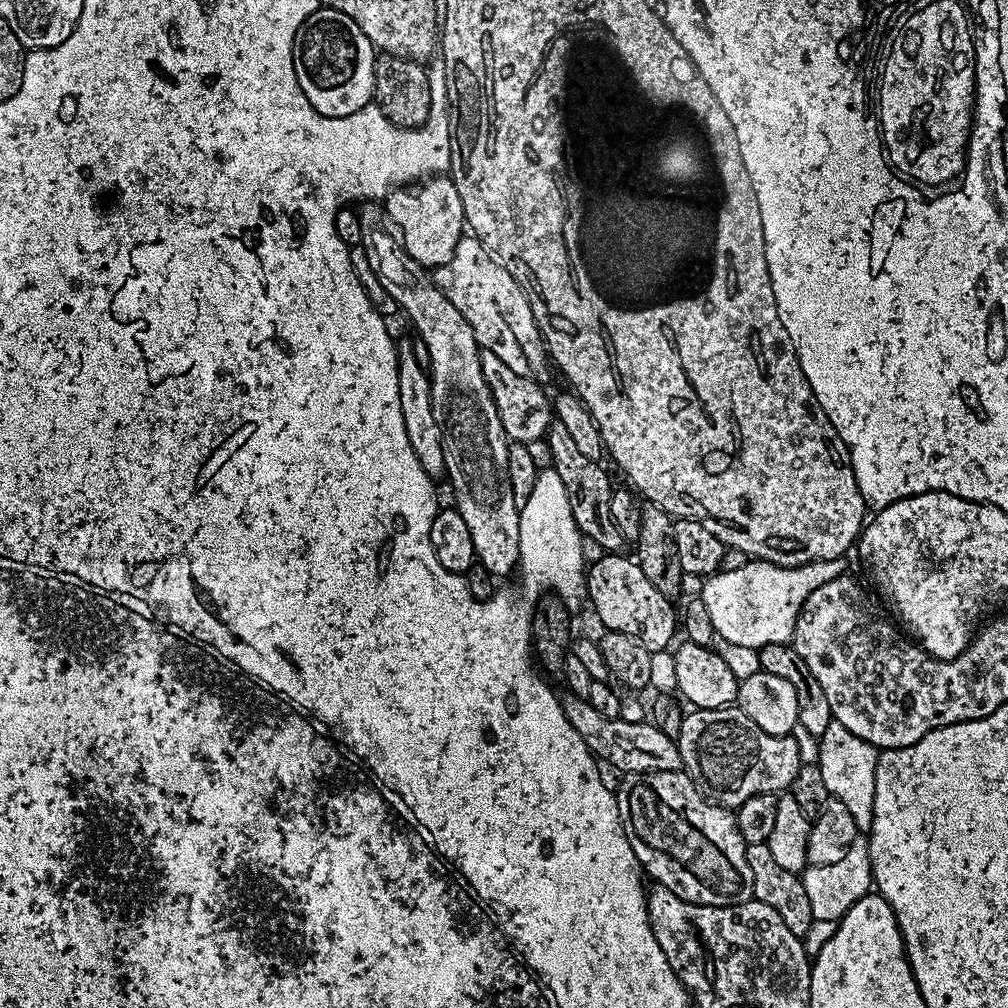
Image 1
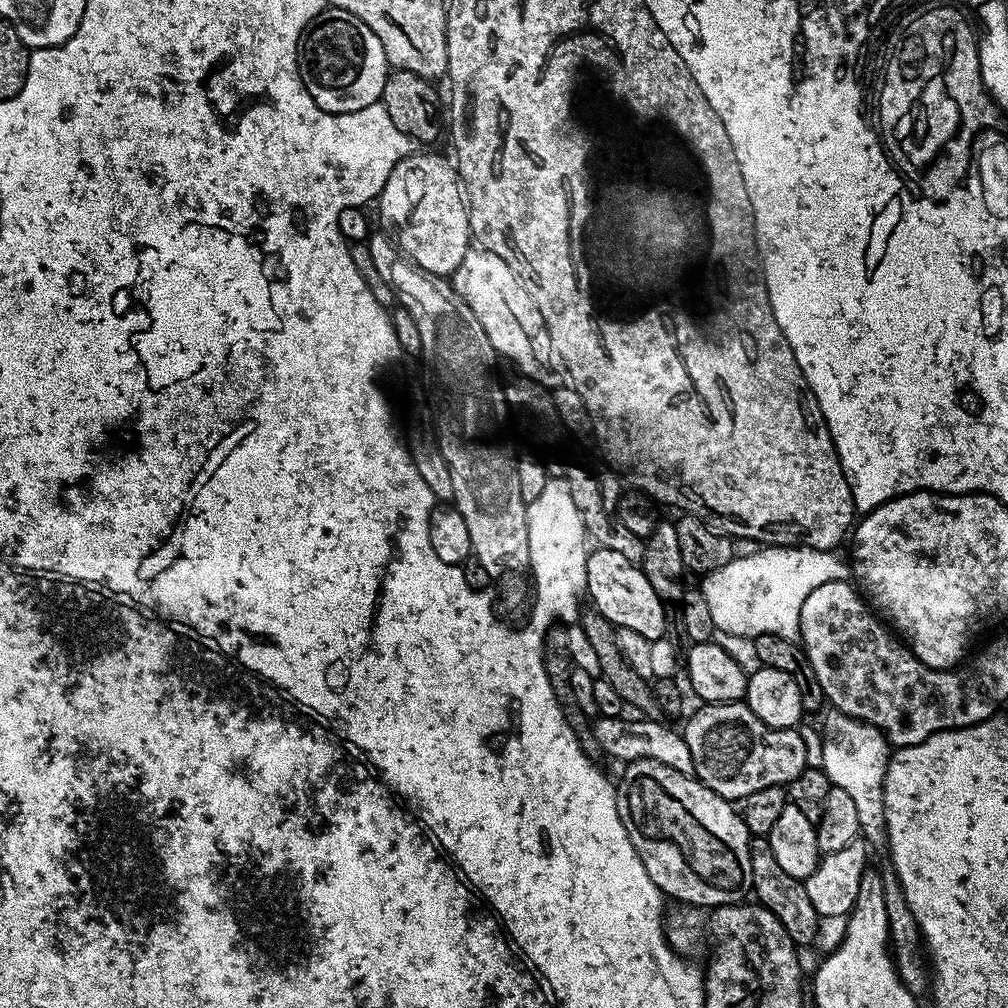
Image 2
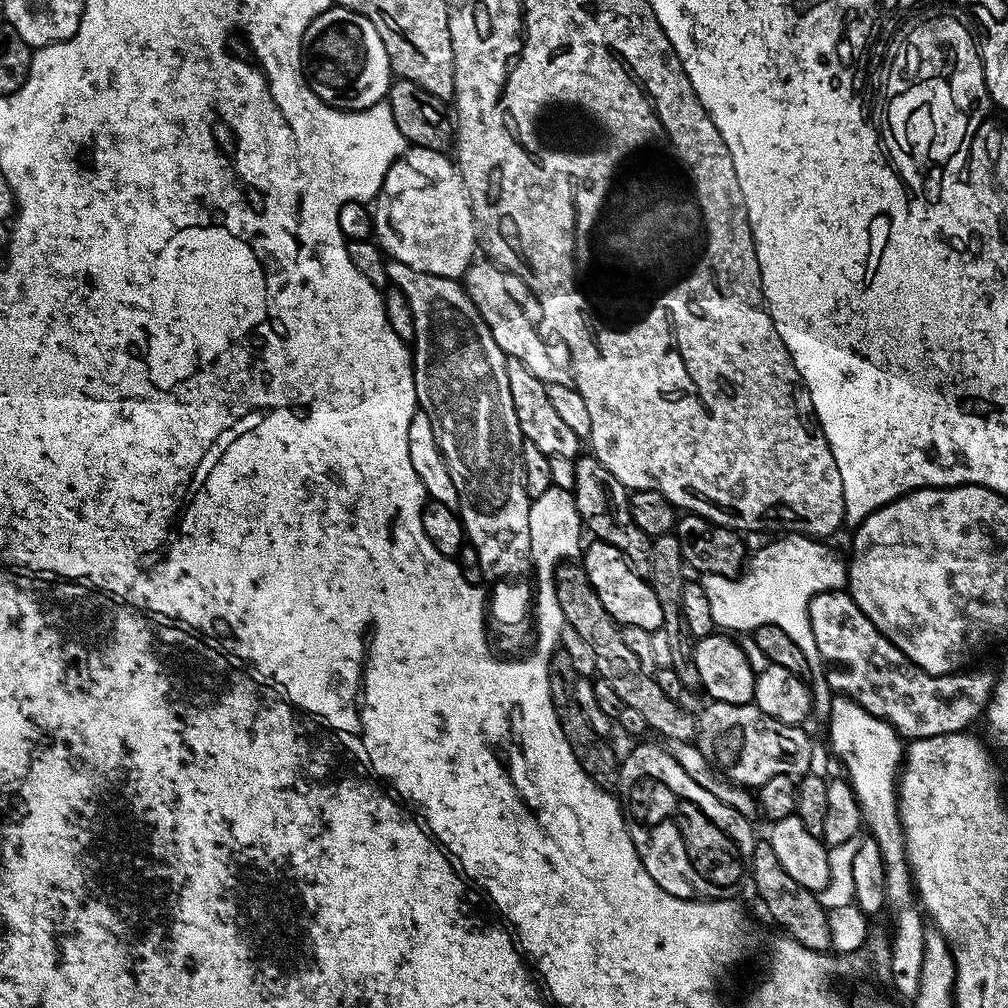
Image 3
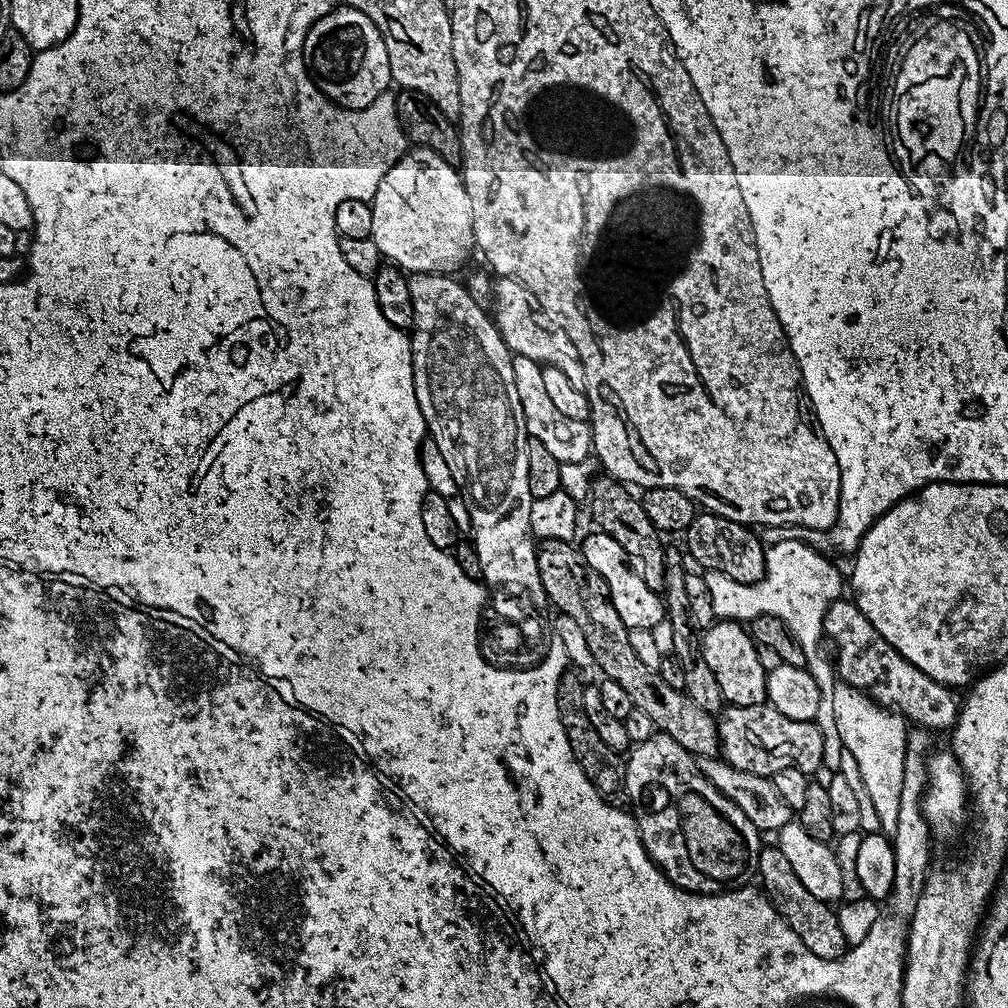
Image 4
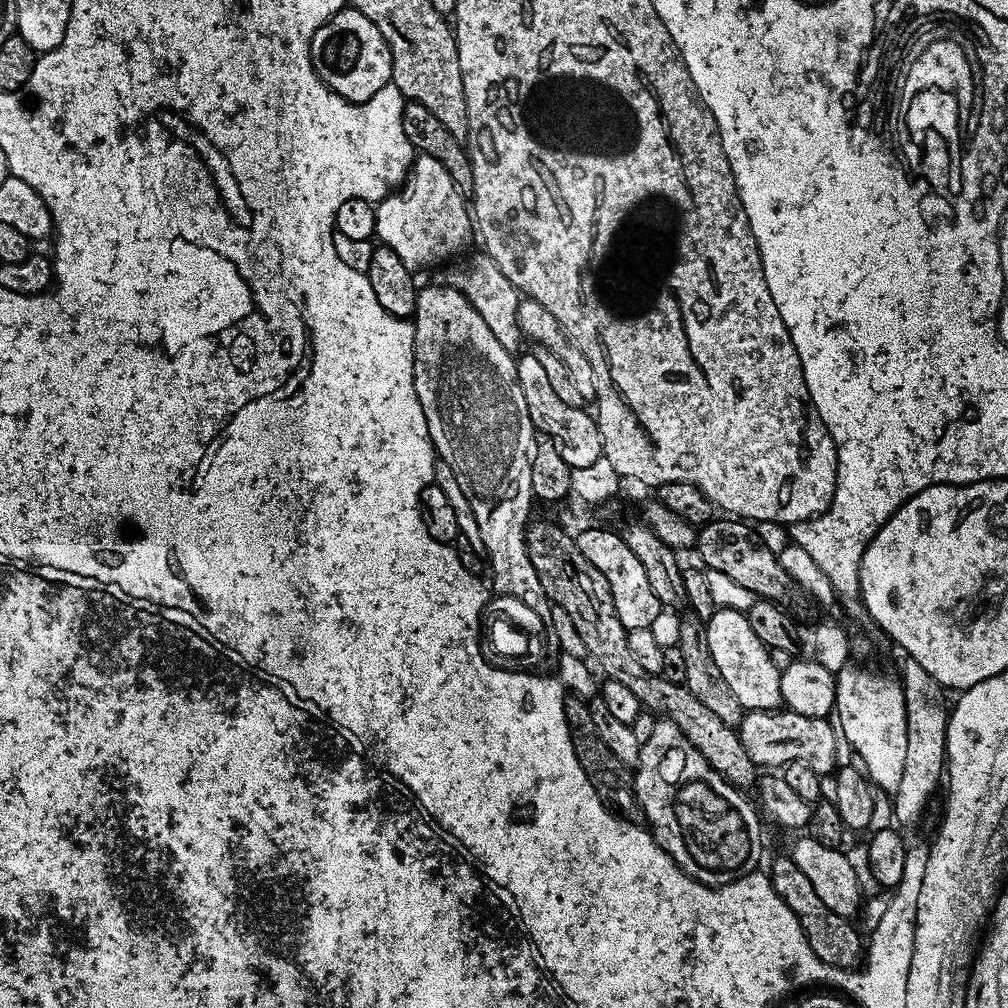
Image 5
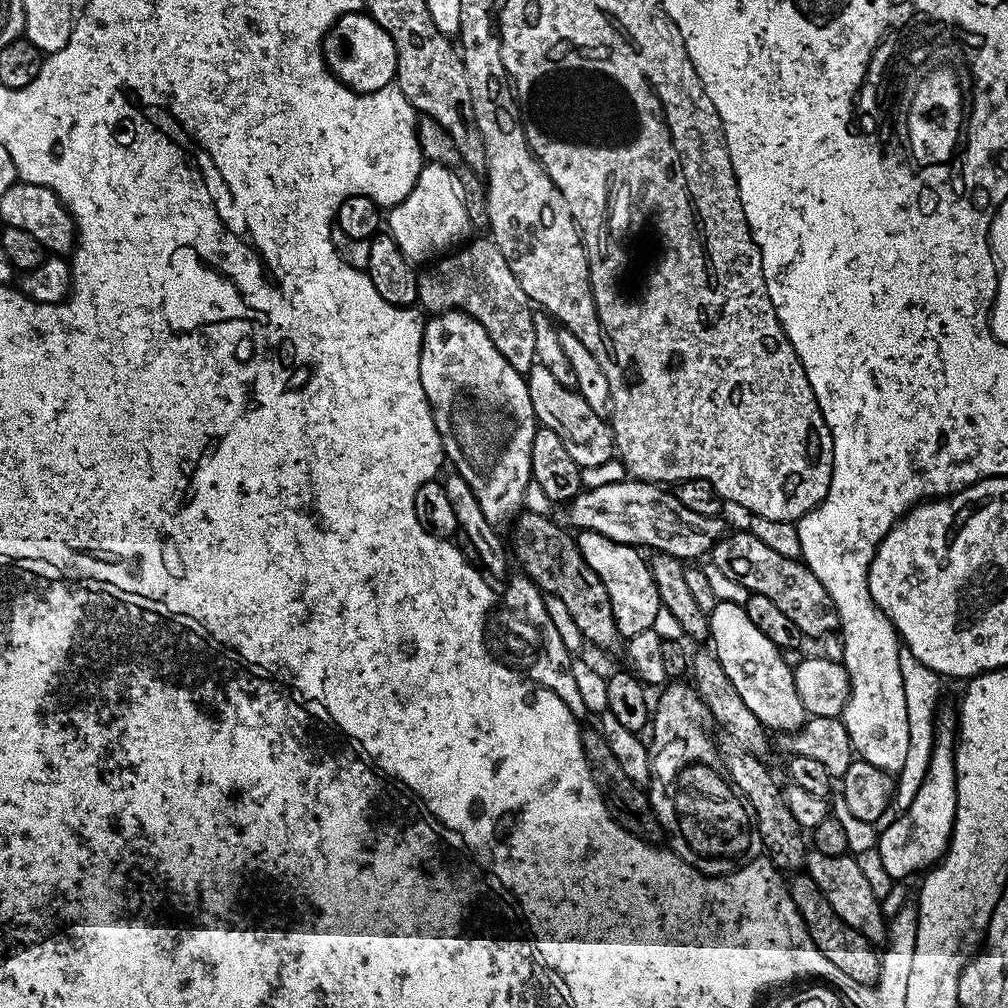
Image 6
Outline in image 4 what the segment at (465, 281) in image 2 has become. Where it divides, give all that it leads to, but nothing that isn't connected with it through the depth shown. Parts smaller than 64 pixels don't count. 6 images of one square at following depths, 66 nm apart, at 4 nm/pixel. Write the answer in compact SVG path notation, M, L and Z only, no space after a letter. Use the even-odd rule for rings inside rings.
M507 278L497 279L494 288L498 293L498 300L500 296L500 313L495 313L494 316L496 329L500 331L502 338L508 344L509 352L560 369L578 390L586 390L585 367L577 357L574 344L570 342L569 336L564 331L557 328L552 328L550 331L540 325L541 317L534 311L534 301L530 290L526 290L526 286L519 280Z

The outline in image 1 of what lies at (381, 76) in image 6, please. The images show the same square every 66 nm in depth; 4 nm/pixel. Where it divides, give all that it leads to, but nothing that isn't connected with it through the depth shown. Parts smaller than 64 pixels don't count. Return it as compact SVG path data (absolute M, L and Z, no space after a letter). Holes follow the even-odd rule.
M317 7L316 11L306 18L306 22L298 30L294 42L294 74L298 78L298 86L302 94L318 110L318 114L335 118L347 118L355 112L363 112L373 103L376 91L376 58L377 49L373 48L370 38L362 34L358 22L346 14L333 8Z

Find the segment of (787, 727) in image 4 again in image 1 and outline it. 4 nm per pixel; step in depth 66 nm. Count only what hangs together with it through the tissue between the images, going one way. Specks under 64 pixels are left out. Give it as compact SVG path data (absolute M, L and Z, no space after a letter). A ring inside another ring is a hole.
M737 706L689 711L683 717L675 741L684 763L684 775L689 776L703 796L707 796L713 804L721 804L729 810L740 808L742 802L746 802L746 798L754 798L754 794L780 794L791 789L792 779L801 765L798 746L791 735L775 736L760 730Z

